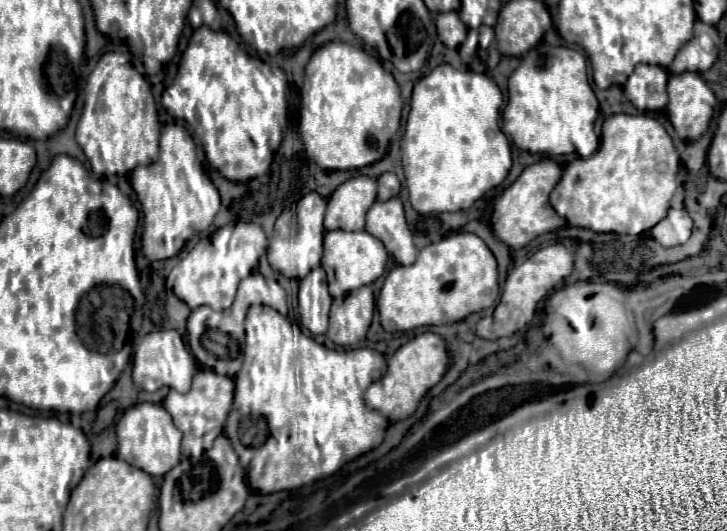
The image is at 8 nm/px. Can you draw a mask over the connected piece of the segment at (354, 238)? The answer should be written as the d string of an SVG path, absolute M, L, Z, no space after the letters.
M332 230L324 234L324 256L322 256L322 268L328 276L328 290L332 296L344 296L360 286L372 284L376 278L384 274L388 260L388 252L374 238L372 234L362 232L346 232L346 230Z

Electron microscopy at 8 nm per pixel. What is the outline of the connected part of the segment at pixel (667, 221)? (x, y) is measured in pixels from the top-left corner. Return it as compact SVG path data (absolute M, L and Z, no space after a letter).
M670 208L668 216L650 230L652 238L660 242L664 248L674 248L684 244L690 238L690 232L692 232L692 218L684 208L682 210Z

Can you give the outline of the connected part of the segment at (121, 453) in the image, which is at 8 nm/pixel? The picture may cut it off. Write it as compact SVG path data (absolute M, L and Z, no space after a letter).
M134 404L130 406L116 426L118 450L116 456L150 476L164 476L180 462L180 440L182 432L174 426L170 414L160 404Z

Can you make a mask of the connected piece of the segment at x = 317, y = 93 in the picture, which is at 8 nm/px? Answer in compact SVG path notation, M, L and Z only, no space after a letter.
M328 42L312 54L301 88L299 132L307 159L322 170L354 170L378 162L386 154L392 134L400 128L400 114L402 96L394 76L362 48L346 42Z

